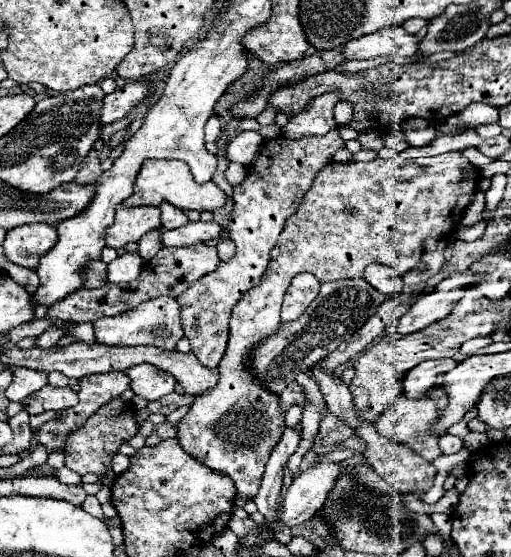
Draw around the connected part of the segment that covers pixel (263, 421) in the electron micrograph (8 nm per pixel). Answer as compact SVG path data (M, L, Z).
M450 151L436 157L419 157L404 159L396 154L390 159L377 158L370 163L336 163L330 161L326 167L322 167L316 177L310 191L304 195L302 205L298 205L298 211L286 221L286 227L282 229L278 237L278 249L280 255L268 263L266 273L262 275L262 281L252 287L232 309L230 317L230 339L228 349L218 365L220 381L210 391L196 397L194 405L186 413L184 419L178 423L178 441L182 447L200 463L206 467L212 467L214 471L228 473L236 487L238 495L244 499L254 499L260 489L264 465L270 459L272 449L282 439L282 433L286 429L280 397L274 395L270 389L266 389L260 379L256 377L252 369L252 351L270 335L274 335L280 327L280 305L282 297L298 273L314 271L316 279L320 283L326 281L340 281L340 279L354 279L362 277L364 269L370 263L384 263L396 269L400 275L414 269L422 261L424 253L424 239L444 239L452 235L460 227L462 211L472 203L476 185L478 185L478 173L474 173L476 167L460 153Z

